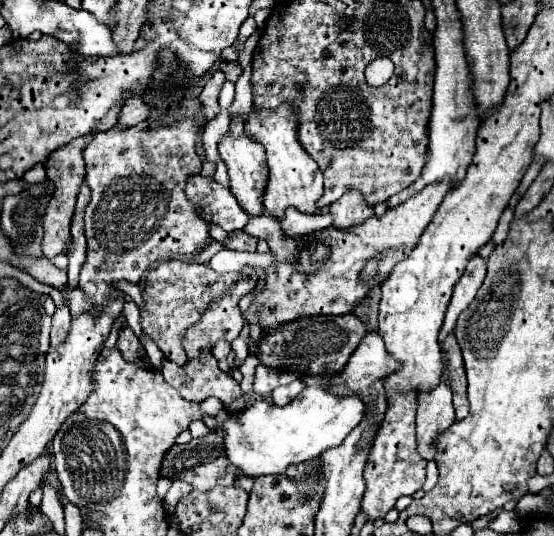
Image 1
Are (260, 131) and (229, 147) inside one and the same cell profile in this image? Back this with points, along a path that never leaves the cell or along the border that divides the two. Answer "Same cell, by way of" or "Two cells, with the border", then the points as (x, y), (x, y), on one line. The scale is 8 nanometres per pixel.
Two cells, with the border (244, 134), (253, 138), (258, 144), (261, 144), (263, 151), (266, 153), (269, 180), (263, 199), (265, 209)

